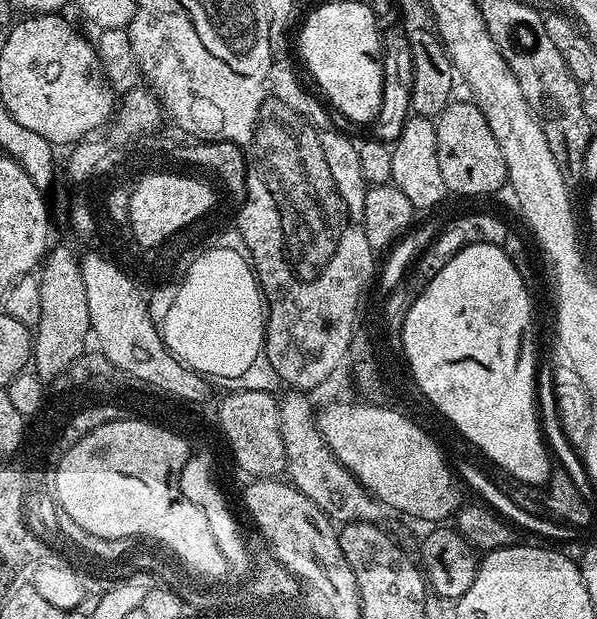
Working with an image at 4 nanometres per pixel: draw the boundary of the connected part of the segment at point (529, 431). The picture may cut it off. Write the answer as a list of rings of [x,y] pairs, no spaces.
[[[475,244],[466,246],[458,254],[454,254],[454,258],[450,258],[450,262],[446,262],[446,266],[442,266],[442,270],[434,274],[434,278],[430,278],[426,290],[422,290],[414,306],[410,306],[410,314],[406,314],[404,323],[402,356],[403,359],[408,359],[408,368],[412,371],[414,384],[437,407],[445,421],[449,420],[474,447],[481,448],[498,467],[505,468],[514,479],[521,480],[524,484],[544,486],[554,471],[554,460],[544,439],[542,420],[538,415],[536,402],[538,363],[536,364],[536,340],[532,337],[532,296],[528,293],[528,288],[524,285],[518,269],[520,269],[518,264],[511,260],[509,253],[498,246]]]

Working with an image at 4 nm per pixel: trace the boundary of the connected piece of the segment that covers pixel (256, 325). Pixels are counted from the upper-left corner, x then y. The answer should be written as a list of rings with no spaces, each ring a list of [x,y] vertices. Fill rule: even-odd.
[[[212,252],[192,268],[187,284],[177,299],[173,317],[162,323],[162,335],[166,346],[184,364],[205,376],[208,372],[220,372],[220,376],[236,376],[252,363],[256,348],[264,348],[266,331],[266,305],[260,291],[260,282],[253,268],[245,268],[244,261],[232,252]]]

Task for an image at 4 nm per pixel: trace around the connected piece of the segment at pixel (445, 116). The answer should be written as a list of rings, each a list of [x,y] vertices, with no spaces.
[[[453,99],[435,117],[438,134],[438,167],[442,170],[442,182],[446,182],[449,193],[460,196],[488,196],[500,187],[505,187],[508,171],[498,150],[498,141],[490,131],[490,122],[482,110],[471,99]]]

